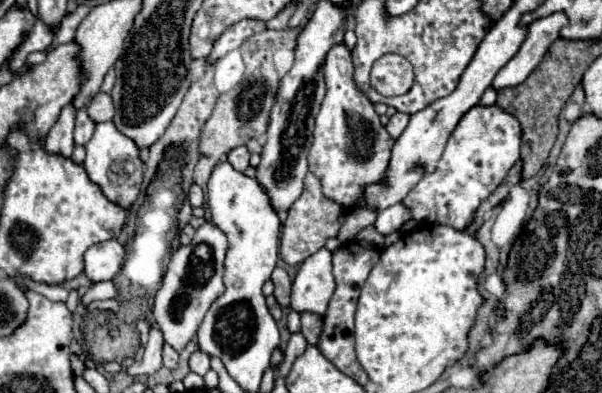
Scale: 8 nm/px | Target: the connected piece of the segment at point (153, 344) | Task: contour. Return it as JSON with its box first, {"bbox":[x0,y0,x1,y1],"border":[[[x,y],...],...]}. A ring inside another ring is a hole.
{"bbox":[126,327,164,377],"border":[[[158,327],[150,329],[150,339],[148,339],[148,345],[144,347],[142,359],[140,361],[134,361],[134,365],[128,367],[126,373],[132,375],[132,377],[156,373],[162,367],[162,345],[164,345],[162,331]]]}

